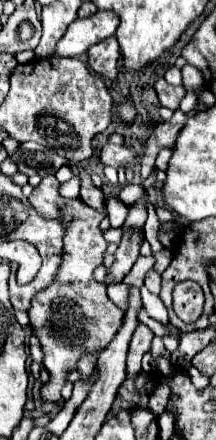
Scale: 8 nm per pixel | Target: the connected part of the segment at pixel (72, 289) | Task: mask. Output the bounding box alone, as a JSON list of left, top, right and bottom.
[28,174,124,404]

